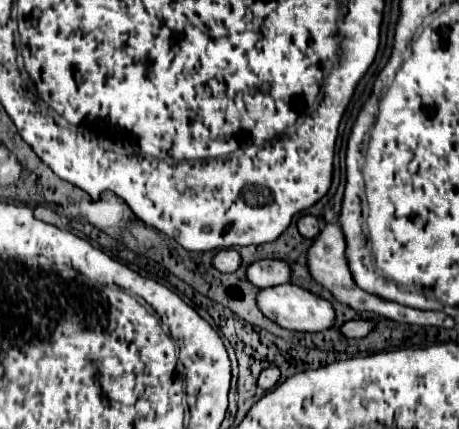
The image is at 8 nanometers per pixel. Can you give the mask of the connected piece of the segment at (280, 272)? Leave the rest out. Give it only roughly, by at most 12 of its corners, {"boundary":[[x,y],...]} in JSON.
{"boundary":[[258,260],[246,276],[258,288],[286,284],[282,260]]}

